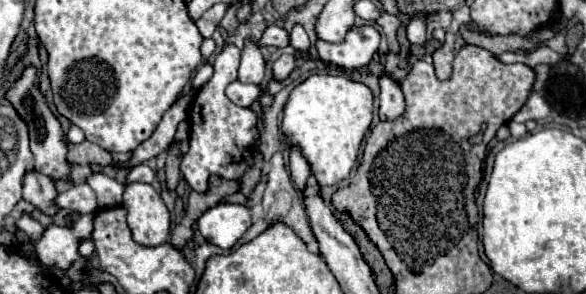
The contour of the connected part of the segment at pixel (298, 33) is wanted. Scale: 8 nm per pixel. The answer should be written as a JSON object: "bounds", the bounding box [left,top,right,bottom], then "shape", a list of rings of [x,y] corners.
{"bounds":[291,24,311,52],"shape":[[[295,24],[293,30],[291,30],[291,46],[299,52],[307,52],[309,46],[311,46],[311,40],[307,36],[307,32],[303,30],[301,24]]]}

